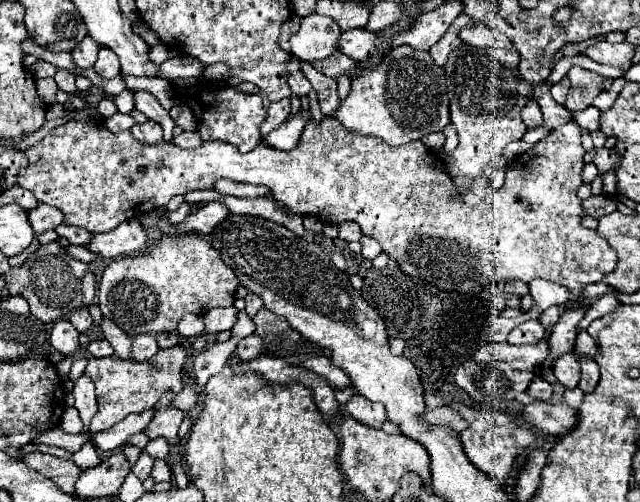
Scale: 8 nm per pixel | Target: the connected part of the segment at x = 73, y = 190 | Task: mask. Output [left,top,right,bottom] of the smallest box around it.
[17,117,617,297]

